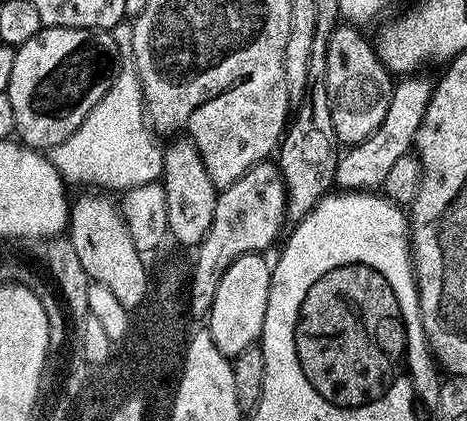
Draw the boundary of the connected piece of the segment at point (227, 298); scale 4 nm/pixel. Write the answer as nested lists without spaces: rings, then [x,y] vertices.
[[[262,254],[243,255],[221,277],[217,285],[217,297],[209,312],[209,330],[217,349],[233,357],[245,349],[256,346],[263,333],[263,322],[269,301],[272,268]]]

